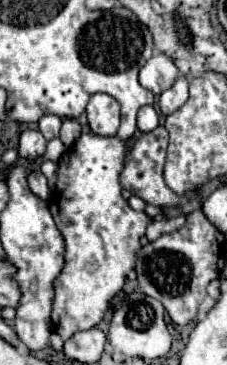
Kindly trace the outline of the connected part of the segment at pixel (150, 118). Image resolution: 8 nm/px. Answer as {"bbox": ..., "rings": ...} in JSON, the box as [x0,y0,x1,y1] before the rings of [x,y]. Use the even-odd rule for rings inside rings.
{"bbox":[138,105,160,133],"rings":[[[146,105],[138,111],[138,131],[142,131],[142,133],[152,131],[158,127],[158,123],[160,123],[160,117],[152,105]]]}

